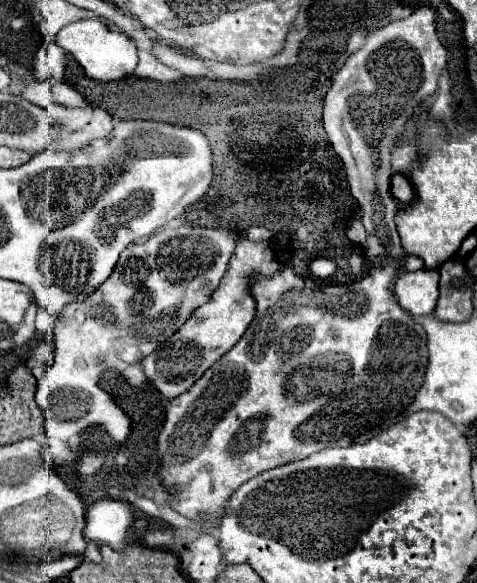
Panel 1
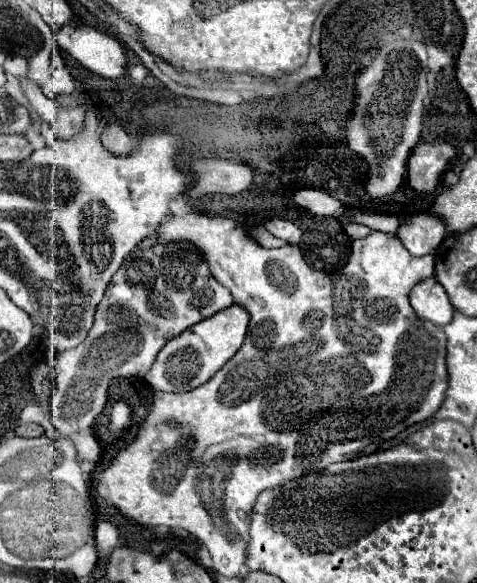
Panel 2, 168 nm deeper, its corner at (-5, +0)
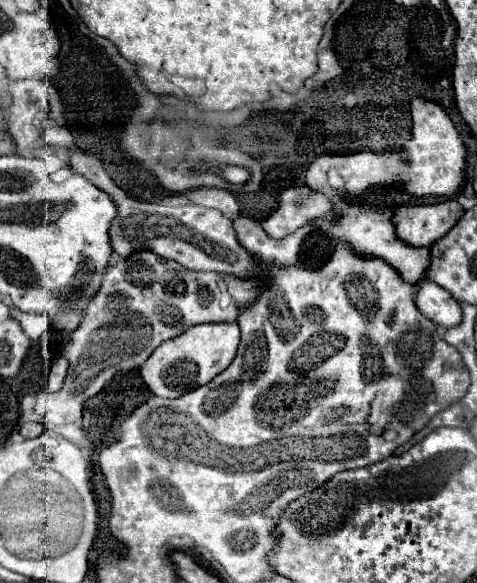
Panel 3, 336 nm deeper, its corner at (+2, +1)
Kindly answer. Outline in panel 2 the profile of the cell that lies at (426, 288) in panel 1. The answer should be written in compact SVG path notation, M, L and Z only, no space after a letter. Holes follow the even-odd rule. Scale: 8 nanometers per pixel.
M428 277L424 283L418 283L412 289L410 303L420 319L432 321L436 325L448 325L454 317L454 307L448 301L444 287L434 277Z

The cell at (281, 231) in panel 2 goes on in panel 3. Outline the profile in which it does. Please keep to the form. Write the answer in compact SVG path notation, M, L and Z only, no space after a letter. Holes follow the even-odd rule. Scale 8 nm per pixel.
M307 186L287 188L279 196L279 208L263 220L263 228L271 238L285 238L305 226L309 220L323 218L333 210L333 200Z

